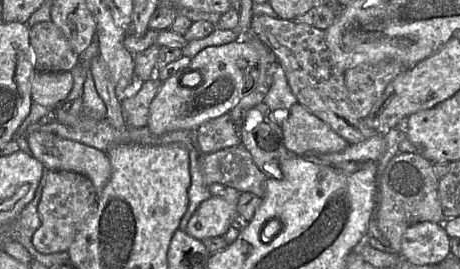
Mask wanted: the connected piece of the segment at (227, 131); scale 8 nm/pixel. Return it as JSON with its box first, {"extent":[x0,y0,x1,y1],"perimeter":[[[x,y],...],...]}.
{"extent":[197,114,241,153],"perimeter":[[[224,114],[201,124],[197,134],[200,149],[204,153],[241,145],[239,129],[230,114]]]}

